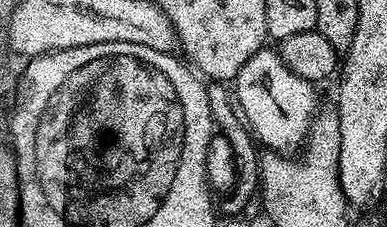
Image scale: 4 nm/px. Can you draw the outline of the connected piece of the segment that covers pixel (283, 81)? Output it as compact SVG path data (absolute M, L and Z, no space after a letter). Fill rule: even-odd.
M275 49L253 53L233 80L233 95L245 109L251 134L264 148L276 153L295 153L304 146L311 124L316 120L315 91L316 84L297 77Z

